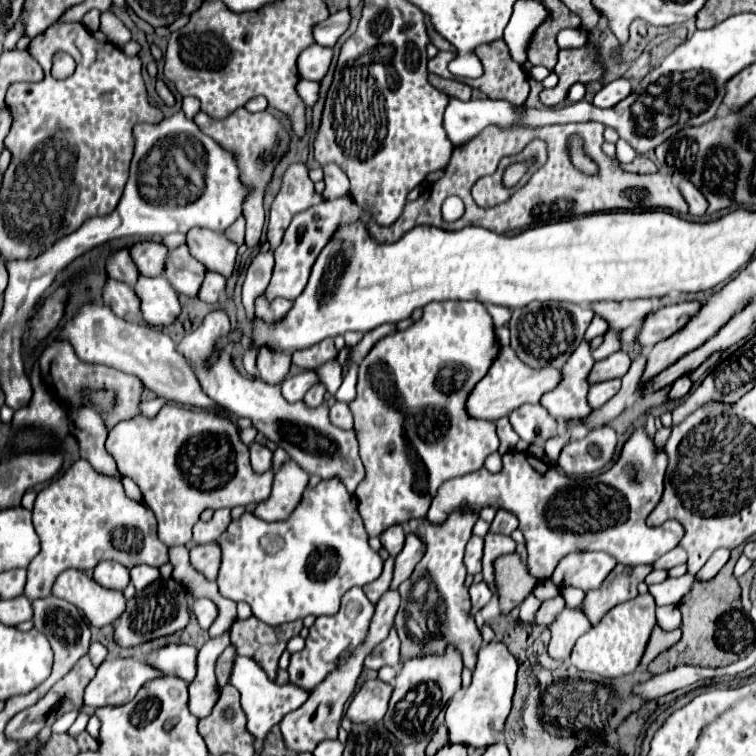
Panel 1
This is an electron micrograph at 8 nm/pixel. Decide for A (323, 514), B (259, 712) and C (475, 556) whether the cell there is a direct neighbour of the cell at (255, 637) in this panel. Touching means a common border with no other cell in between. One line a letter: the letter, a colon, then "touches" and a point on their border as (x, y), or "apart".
A: touches (274, 625)
B: touches (259, 665)
C: apart

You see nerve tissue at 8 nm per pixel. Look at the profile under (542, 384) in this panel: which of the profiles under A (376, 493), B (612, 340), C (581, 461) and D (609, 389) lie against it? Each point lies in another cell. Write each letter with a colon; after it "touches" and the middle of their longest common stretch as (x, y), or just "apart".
A: touches (476, 383)
B: apart
C: apart
D: apart

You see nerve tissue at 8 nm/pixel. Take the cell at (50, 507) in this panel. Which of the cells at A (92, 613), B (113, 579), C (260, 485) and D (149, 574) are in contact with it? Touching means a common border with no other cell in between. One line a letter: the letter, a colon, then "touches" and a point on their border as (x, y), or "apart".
A: touches (64, 571)
B: touches (113, 561)
C: touches (156, 524)
D: touches (144, 564)

